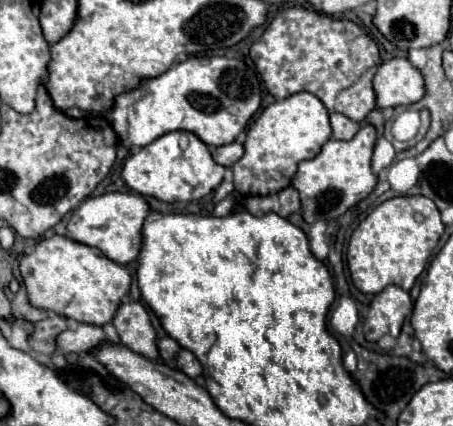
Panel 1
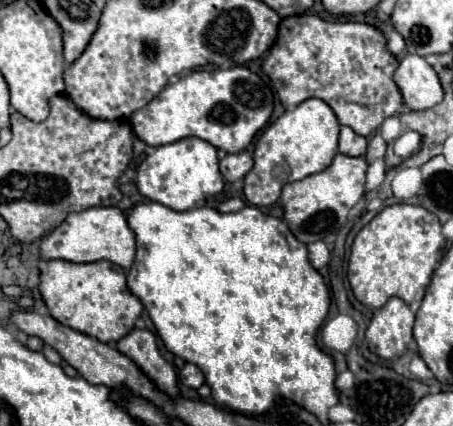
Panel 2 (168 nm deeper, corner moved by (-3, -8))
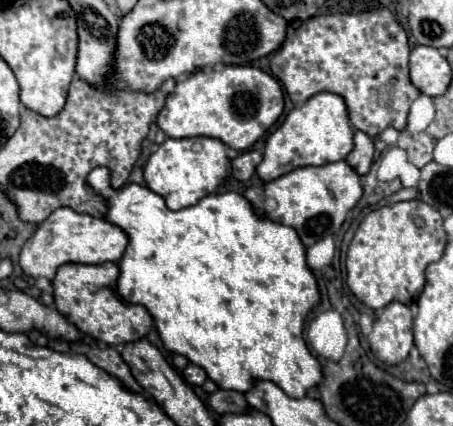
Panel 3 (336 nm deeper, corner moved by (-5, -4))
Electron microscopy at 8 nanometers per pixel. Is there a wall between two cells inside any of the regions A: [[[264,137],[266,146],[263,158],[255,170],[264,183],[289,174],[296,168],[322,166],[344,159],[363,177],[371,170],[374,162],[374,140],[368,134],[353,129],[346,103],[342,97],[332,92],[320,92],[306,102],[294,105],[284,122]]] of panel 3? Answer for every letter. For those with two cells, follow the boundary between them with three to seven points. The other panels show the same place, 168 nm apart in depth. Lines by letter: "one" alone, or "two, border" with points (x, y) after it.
A: two, border (354, 130), (352, 132), (353, 146), (345, 158)

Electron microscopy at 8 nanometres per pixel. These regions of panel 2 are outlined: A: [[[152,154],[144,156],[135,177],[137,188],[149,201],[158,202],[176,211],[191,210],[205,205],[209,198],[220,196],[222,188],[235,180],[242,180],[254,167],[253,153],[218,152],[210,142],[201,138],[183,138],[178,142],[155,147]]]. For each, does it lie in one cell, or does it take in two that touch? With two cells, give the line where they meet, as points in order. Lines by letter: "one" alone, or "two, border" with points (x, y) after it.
A: two, border (220, 152), (218, 168), (226, 184)

